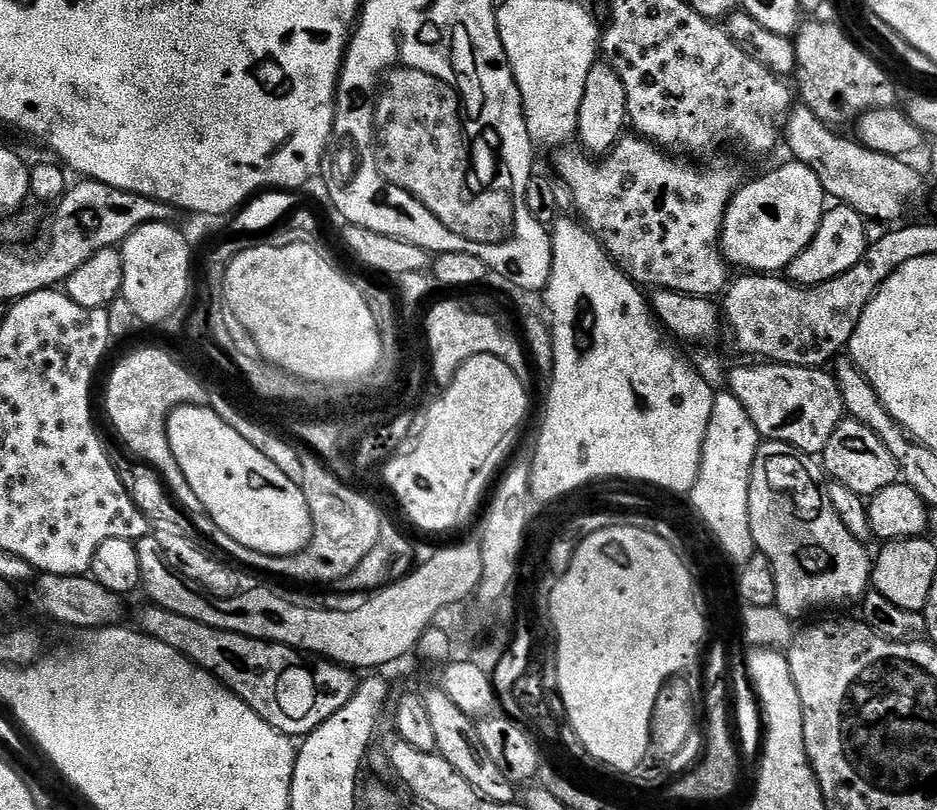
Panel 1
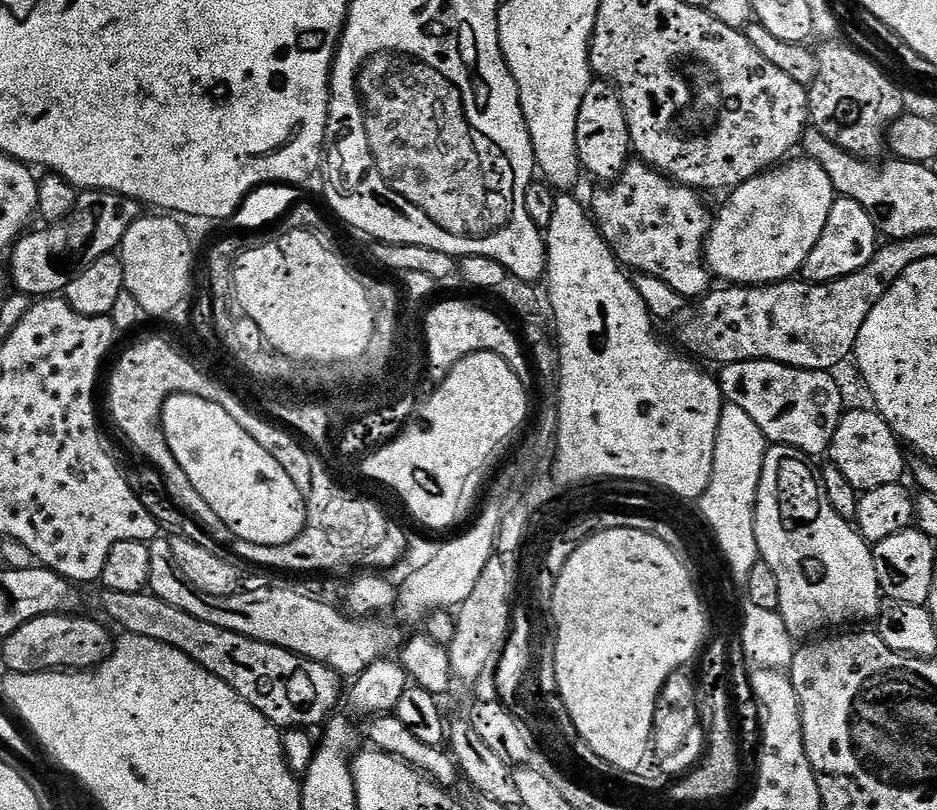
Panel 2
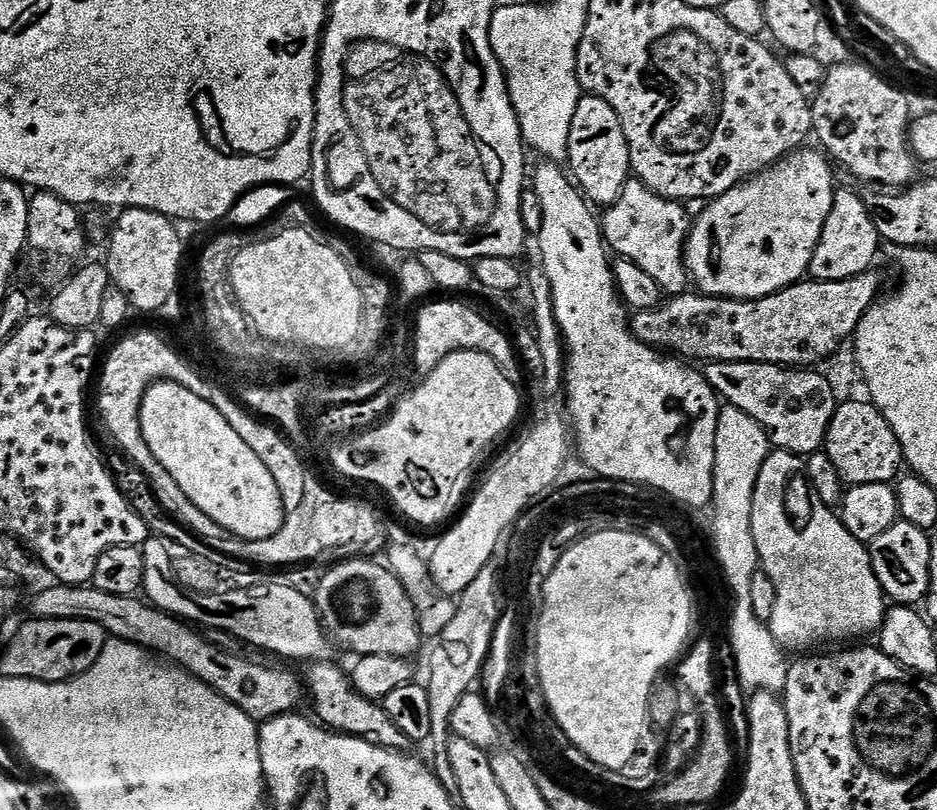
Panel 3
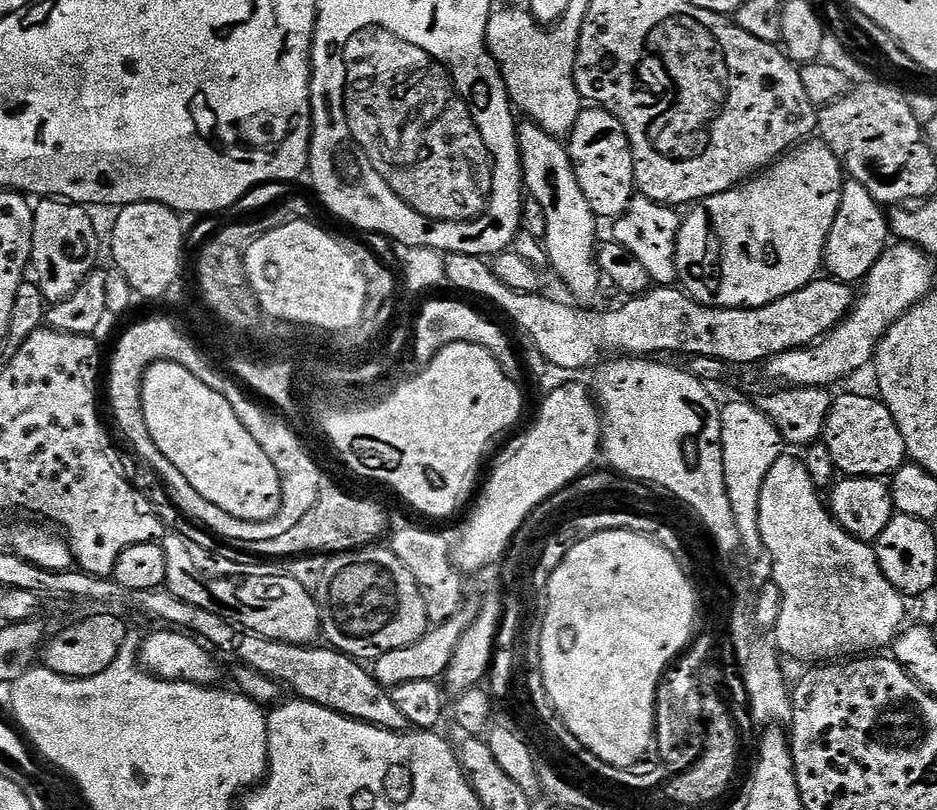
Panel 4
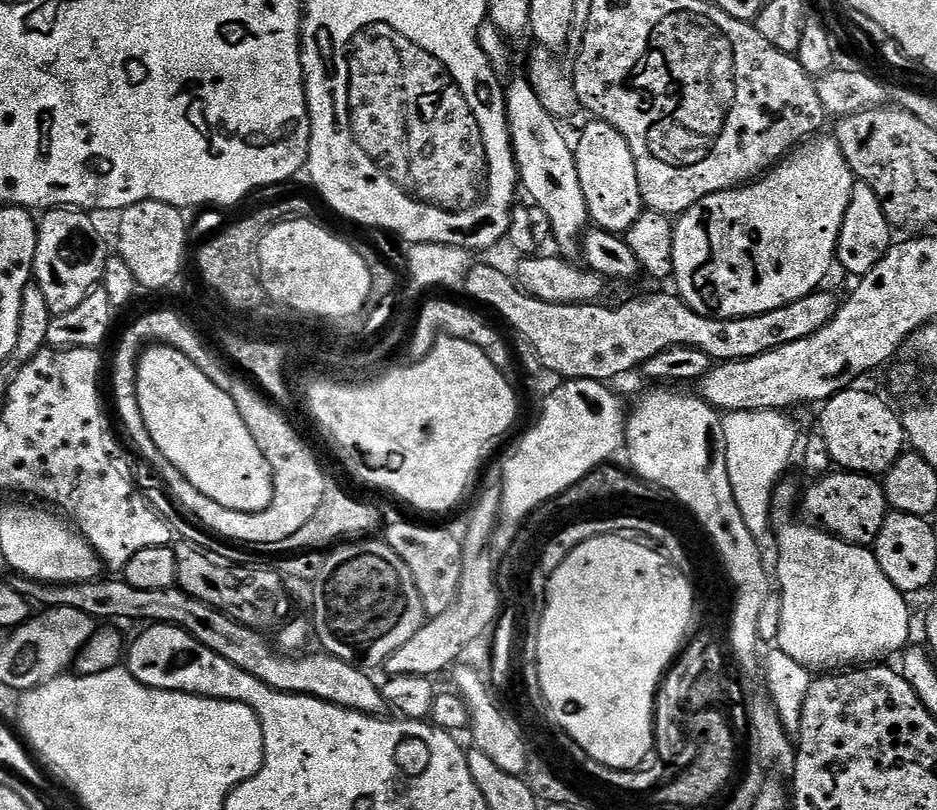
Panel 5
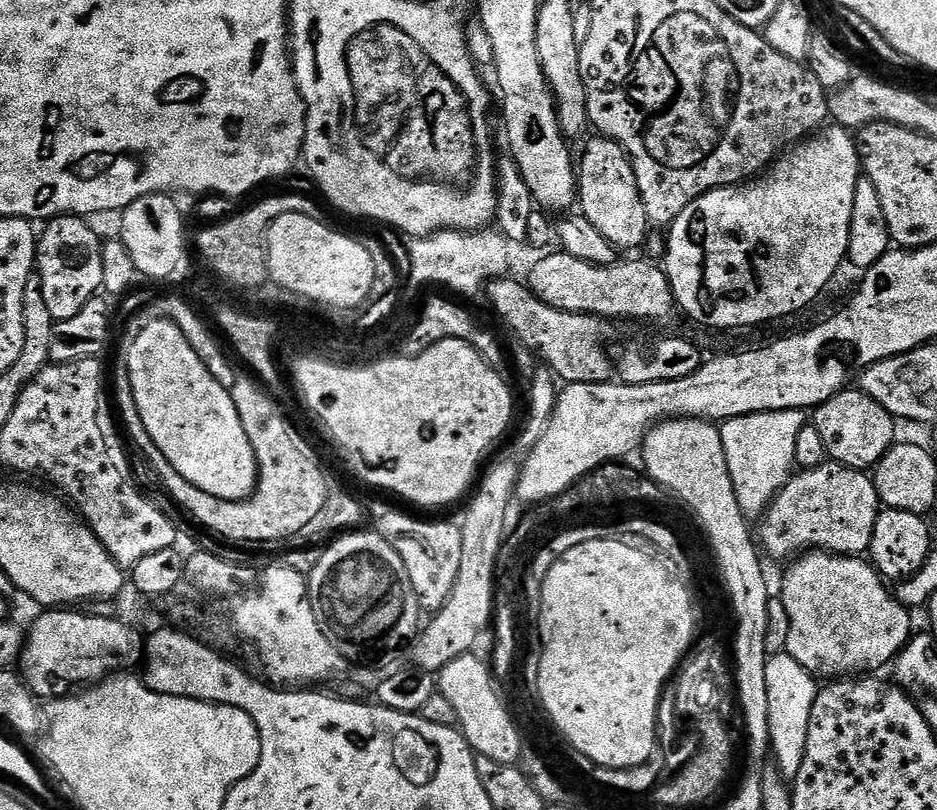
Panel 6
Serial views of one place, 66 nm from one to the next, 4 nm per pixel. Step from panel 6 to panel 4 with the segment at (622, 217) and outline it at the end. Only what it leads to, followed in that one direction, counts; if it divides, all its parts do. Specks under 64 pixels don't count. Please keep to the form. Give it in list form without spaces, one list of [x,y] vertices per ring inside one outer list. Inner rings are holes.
[[[585,107],[578,114],[576,124],[567,137],[566,147],[572,158],[572,169],[578,178],[578,186],[582,186],[586,202],[590,202],[590,210],[601,221],[615,222],[638,192],[632,147],[622,122],[618,122],[618,118],[614,118],[614,114],[604,108]]]

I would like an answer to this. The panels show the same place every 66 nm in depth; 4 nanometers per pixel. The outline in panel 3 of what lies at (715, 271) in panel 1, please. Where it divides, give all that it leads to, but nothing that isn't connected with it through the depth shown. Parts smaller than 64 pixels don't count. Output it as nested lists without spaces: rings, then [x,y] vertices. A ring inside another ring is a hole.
[[[632,178],[625,184],[618,202],[607,205],[602,212],[602,231],[604,243],[617,257],[634,262],[641,270],[646,270],[650,278],[659,286],[661,293],[669,297],[676,297],[684,294],[690,284],[688,268],[684,264],[684,245],[688,243],[690,231],[690,216],[684,213],[685,205],[679,200],[667,200],[647,188],[641,180]]]

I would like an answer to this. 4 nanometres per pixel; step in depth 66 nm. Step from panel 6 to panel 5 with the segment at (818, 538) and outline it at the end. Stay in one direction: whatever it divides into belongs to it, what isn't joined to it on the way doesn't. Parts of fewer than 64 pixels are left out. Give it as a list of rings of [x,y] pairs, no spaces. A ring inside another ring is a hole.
[[[833,470],[826,476],[819,477],[808,488],[808,493],[803,493],[802,508],[809,512],[811,519],[825,532],[831,532],[832,535],[840,540],[845,540],[851,544],[861,546],[875,545],[878,534],[884,525],[884,519],[888,517],[889,507],[888,499],[884,496],[884,486],[879,479],[871,476],[864,476],[860,472],[845,472],[843,470]]]

